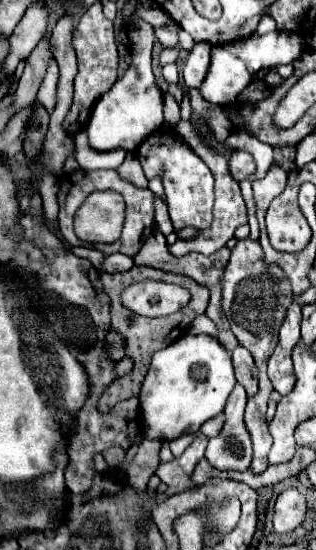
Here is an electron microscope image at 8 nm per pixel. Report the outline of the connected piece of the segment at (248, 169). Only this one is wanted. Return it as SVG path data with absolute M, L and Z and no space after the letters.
M234 150L230 154L230 174L234 176L234 180L240 182L246 176L254 174L254 170L256 170L256 164L254 164L254 160L252 160L252 156L248 152Z

